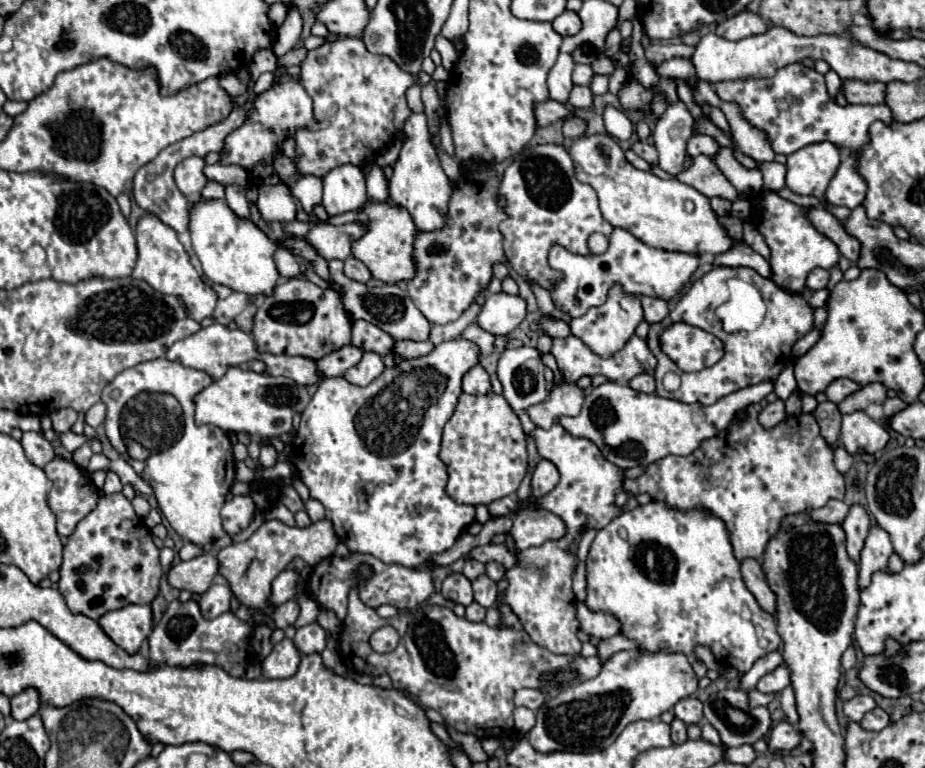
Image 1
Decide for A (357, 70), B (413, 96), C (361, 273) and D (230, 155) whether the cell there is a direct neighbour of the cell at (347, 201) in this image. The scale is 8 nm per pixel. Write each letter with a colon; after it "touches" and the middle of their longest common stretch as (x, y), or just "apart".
A: touches (342, 164)
B: apart
C: apart
D: apart

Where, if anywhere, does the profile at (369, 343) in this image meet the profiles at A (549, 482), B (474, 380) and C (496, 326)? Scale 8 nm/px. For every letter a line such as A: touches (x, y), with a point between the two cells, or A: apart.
A: apart
B: apart
C: apart

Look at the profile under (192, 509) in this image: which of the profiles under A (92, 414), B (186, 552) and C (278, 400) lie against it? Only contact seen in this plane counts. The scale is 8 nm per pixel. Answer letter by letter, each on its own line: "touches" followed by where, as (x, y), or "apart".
A: touches (105, 410)
B: touches (196, 544)
C: touches (194, 411)

